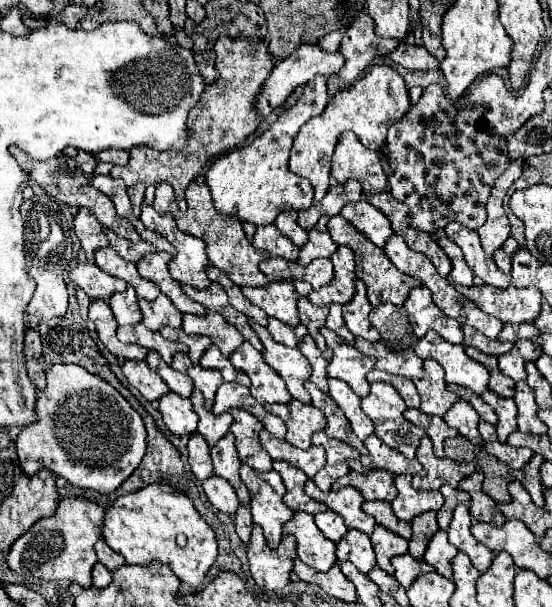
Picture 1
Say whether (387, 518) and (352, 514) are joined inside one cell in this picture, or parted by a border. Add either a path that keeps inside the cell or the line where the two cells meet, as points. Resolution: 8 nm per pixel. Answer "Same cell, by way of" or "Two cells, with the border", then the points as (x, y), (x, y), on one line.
Two cells, with the border (364, 501), (362, 505), (363, 512), (365, 512), (365, 514), (368, 514), (370, 517), (373, 517), (374, 521), (376, 521), (376, 525)

